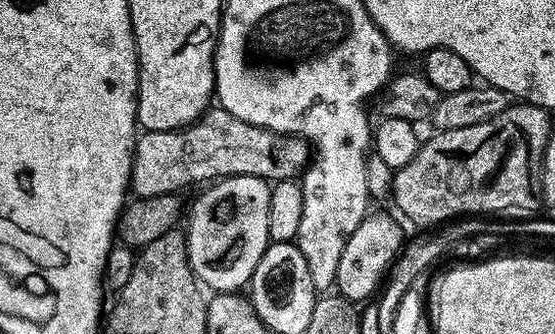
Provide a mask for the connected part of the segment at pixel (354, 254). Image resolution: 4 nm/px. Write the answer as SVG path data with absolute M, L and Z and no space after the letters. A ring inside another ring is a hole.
M374 212L364 216L357 230L349 234L349 242L345 242L345 250L341 250L341 262L337 265L334 287L338 295L352 302L370 301L380 291L385 273L395 263L405 244L402 226L391 216L386 216L383 212Z

